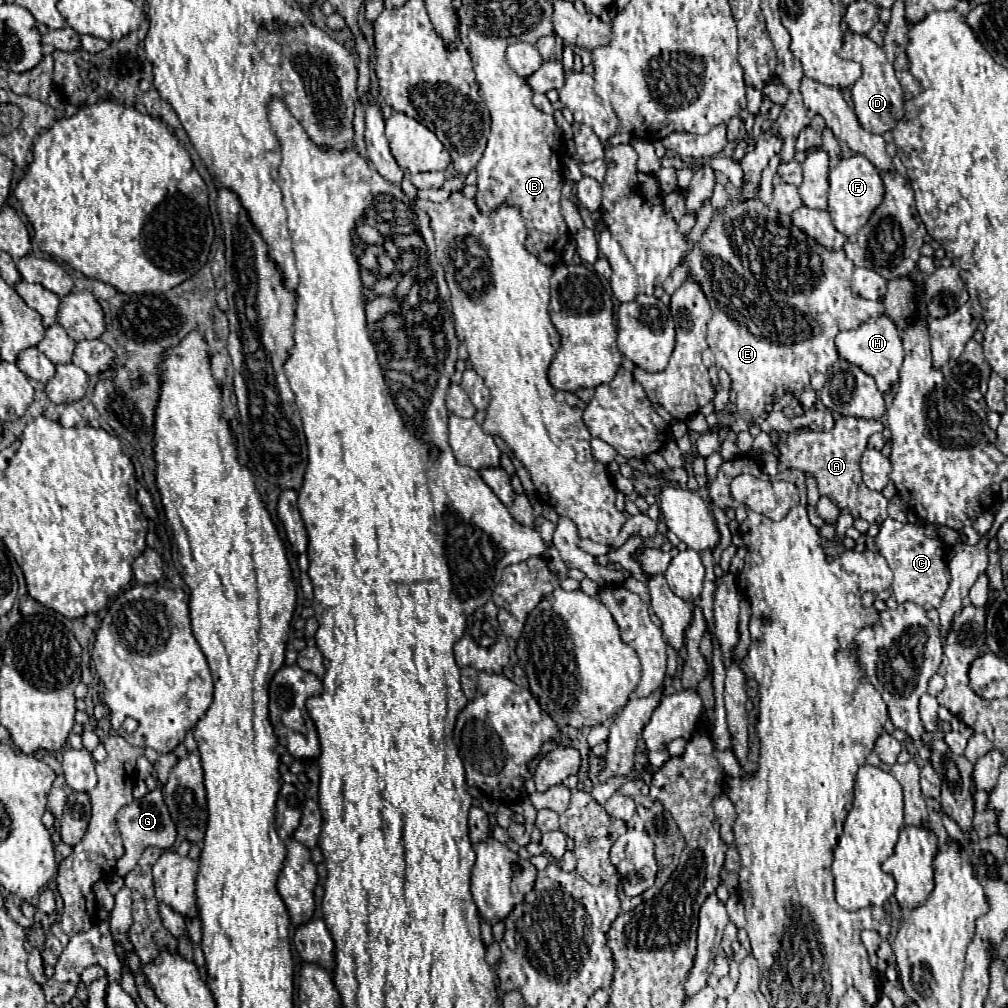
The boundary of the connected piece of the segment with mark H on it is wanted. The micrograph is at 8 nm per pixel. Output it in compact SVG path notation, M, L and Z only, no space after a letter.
M878 316L878 318L870 318L864 324L860 324L854 330L842 330L836 336L836 348L840 352L842 358L846 358L850 364L860 366L866 374L870 374L880 392L886 392L896 380L898 380L898 370L902 366L902 338L898 328L894 326L894 322L888 316Z

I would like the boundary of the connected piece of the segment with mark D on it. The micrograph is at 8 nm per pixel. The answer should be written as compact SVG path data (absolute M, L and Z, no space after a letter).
M846 32L844 44L840 50L840 58L854 60L862 64L862 76L860 80L852 86L852 102L856 116L864 130L874 132L874 134L884 134L896 126L896 122L904 116L904 98L902 98L902 86L898 78L894 76L892 64L886 60L884 50L872 42L866 34L856 34L856 32Z

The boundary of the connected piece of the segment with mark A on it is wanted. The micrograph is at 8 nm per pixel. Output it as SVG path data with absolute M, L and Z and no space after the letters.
M852 416L838 418L834 428L828 432L794 428L786 436L782 436L780 444L776 446L780 452L778 460L784 468L798 468L804 474L812 474L816 478L820 496L828 496L830 502L838 506L838 510L848 510L854 518L868 520L868 524L880 524L888 518L886 514L888 500L880 492L868 490L868 486L862 482L858 462L860 454L866 450L868 438L874 432L882 432L882 428L884 428L882 422Z

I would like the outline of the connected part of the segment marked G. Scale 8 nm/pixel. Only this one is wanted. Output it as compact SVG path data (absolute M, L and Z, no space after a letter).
M160 788L148 792L144 798L140 800L134 800L132 804L124 806L118 816L116 816L116 822L118 822L118 830L122 834L122 840L124 840L124 856L116 862L116 874L118 876L126 876L130 870L134 870L140 854L144 852L144 848L148 846L156 846L156 848L172 848L174 840L176 840L176 826L170 818L170 812L168 812L168 806L162 798L162 792Z

